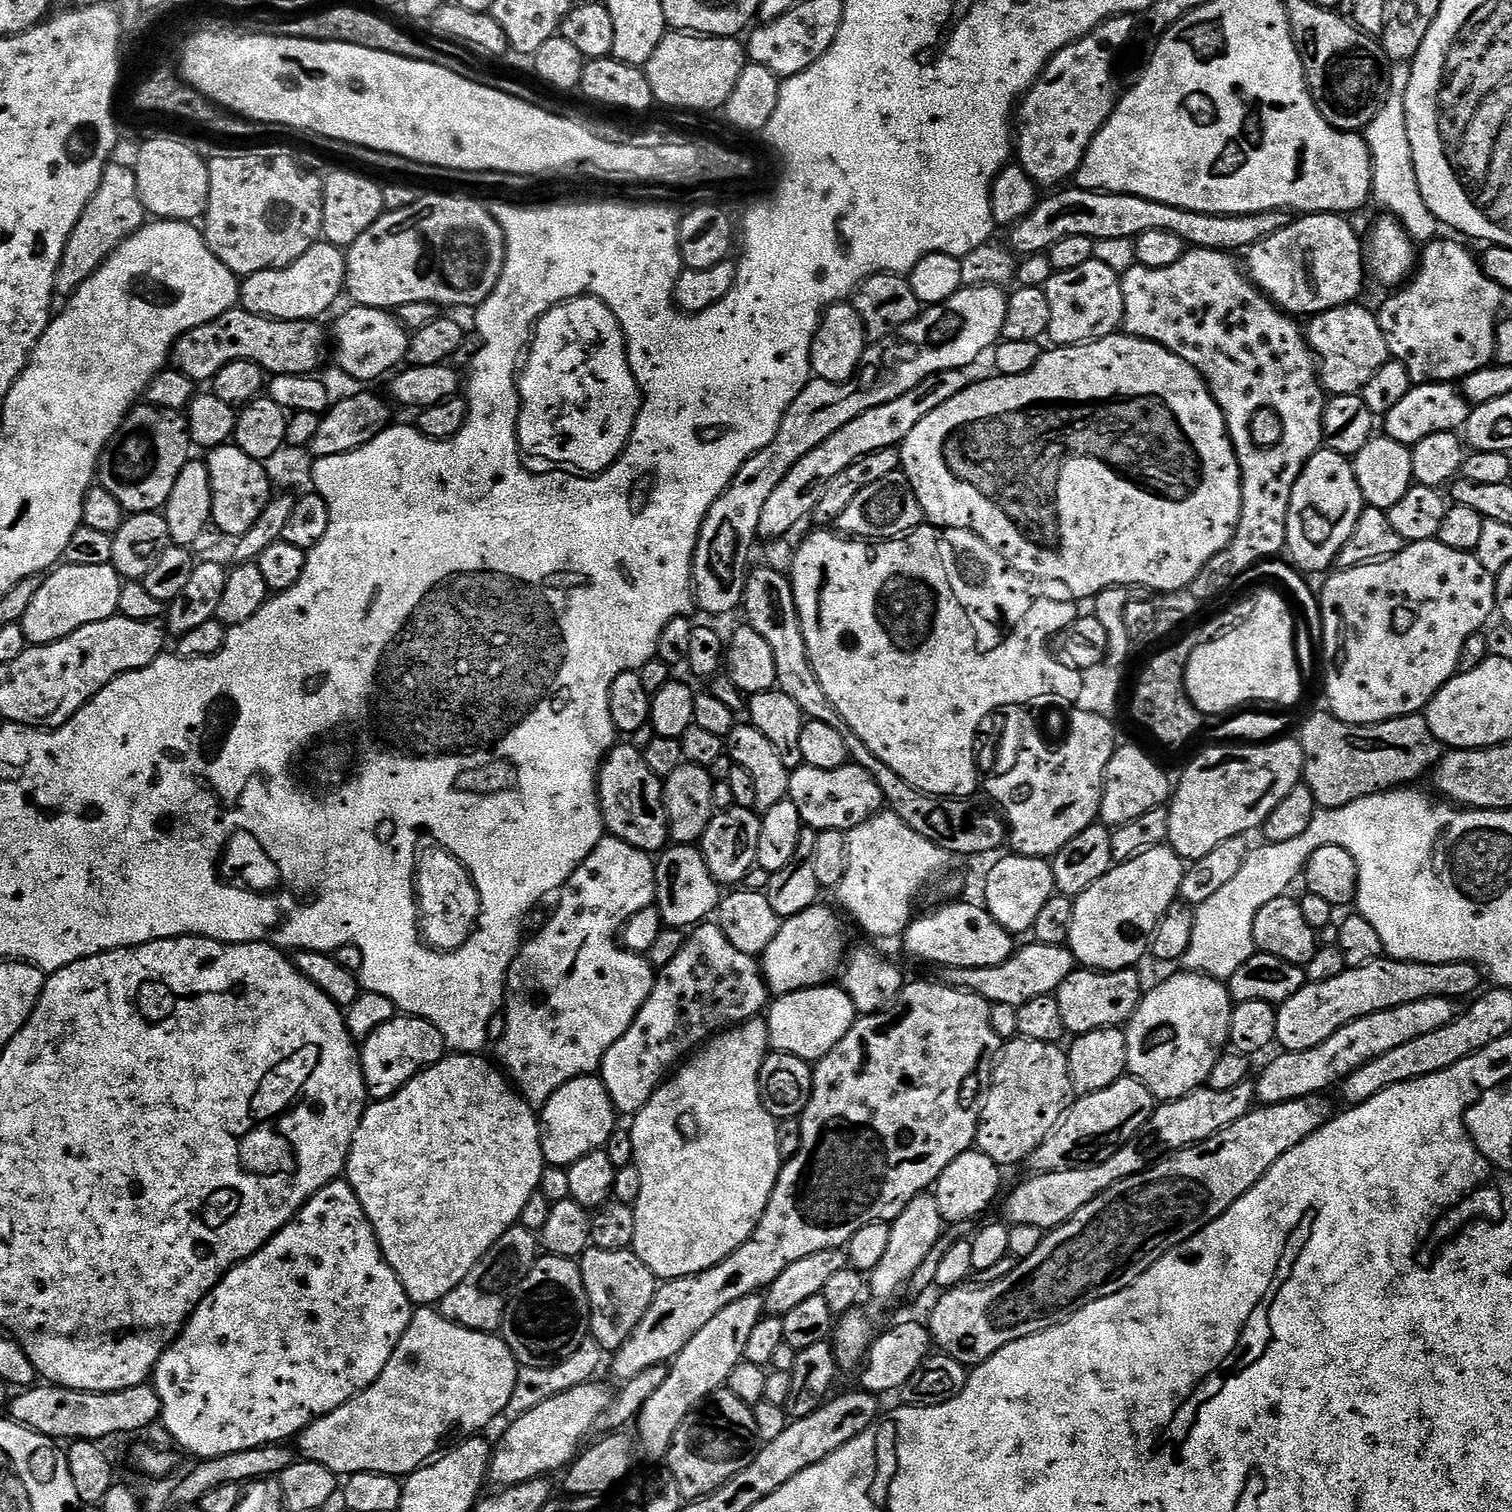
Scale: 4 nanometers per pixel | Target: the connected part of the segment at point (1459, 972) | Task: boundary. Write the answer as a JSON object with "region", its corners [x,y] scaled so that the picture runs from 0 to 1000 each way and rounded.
{"region":[[[913,634],[900,640],[891,640],[888,644],[885,644],[885,647],[880,647],[880,649],[863,650],[862,653],[858,655],[858,657],[856,657],[856,660],[853,660],[845,666],[844,690],[851,696],[866,694],[869,692],[877,689],[877,687],[880,687],[880,684],[888,681],[888,679],[890,679],[894,675],[905,672],[911,668],[919,668],[922,665],[930,665],[930,663],[938,663],[940,660],[946,660],[946,659],[957,659],[959,661],[966,663],[968,662],[968,659],[974,660],[979,655],[979,646],[980,646],[979,641],[972,636],[938,638],[932,635]]]}

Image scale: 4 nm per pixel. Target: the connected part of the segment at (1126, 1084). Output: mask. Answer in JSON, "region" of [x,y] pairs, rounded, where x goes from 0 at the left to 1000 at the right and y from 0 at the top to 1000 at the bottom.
{"region":[[[751,713],[740,714],[731,721],[714,726],[706,733],[702,743],[683,763],[682,774],[687,776],[713,774],[731,769],[734,763],[751,753],[765,732],[766,728],[762,722]]]}

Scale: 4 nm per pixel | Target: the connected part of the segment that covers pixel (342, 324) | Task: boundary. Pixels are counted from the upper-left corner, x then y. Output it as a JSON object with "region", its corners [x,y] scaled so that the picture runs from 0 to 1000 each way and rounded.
{"region":[[[232,202],[218,217],[218,225],[222,227],[222,241],[233,251],[251,251],[254,248],[261,247],[270,237],[271,220],[265,215],[264,211],[255,204],[239,204]]]}

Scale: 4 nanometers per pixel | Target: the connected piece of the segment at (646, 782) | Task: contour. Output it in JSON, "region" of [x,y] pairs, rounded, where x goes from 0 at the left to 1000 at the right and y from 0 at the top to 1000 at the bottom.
{"region":[[[415,491],[408,491],[407,494],[400,499],[396,514],[396,526],[401,552],[407,553],[411,557],[429,565],[436,564],[442,558],[442,539],[439,535],[439,519],[437,514],[431,511],[430,507],[427,507],[426,499],[418,495]]]}

